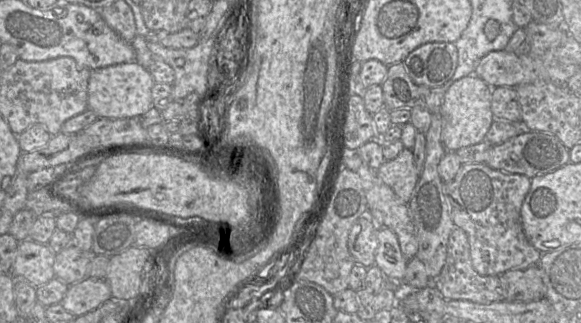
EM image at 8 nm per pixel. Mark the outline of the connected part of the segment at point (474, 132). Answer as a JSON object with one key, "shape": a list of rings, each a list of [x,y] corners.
{"shape":[[[475,74],[455,81],[446,91],[440,106],[442,118],[441,140],[447,151],[457,150],[482,142],[494,117],[491,111],[492,87]]]}

